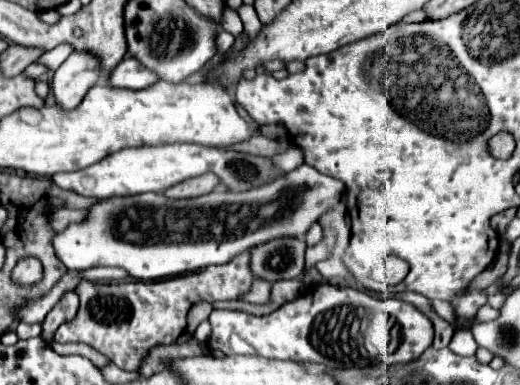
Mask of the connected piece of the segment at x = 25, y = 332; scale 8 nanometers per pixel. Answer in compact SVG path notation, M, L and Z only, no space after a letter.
M20 322L16 328L18 338L32 338L32 336L40 336L40 324L26 324Z

